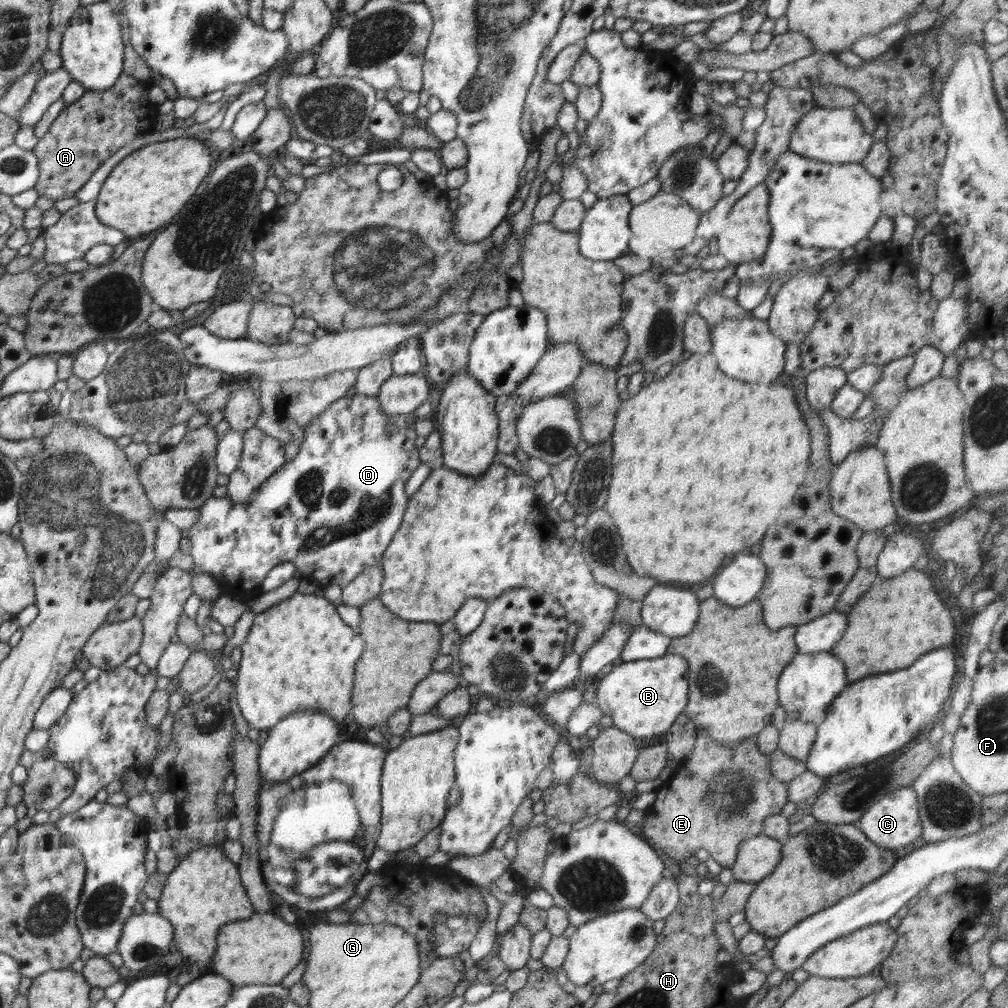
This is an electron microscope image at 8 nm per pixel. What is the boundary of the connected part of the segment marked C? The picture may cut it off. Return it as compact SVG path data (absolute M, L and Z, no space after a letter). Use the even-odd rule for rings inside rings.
M905 786L889 792L868 808L860 820L857 820L856 826L868 837L868 840L885 849L894 850L914 842L916 838L920 838L923 831L915 790L911 786Z

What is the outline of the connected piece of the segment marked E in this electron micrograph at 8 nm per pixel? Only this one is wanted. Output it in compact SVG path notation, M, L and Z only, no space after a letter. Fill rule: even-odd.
M704 728L698 732L695 740L698 738L702 738L702 742L695 744L692 752L674 770L669 778L670 786L665 781L655 791L656 800L646 809L642 834L664 857L671 858L674 864L704 848L720 866L731 868L740 843L748 837L762 835L764 820L780 813L789 801L787 785L774 778L770 757L759 749L757 736L745 737L740 742L726 746L716 742Z

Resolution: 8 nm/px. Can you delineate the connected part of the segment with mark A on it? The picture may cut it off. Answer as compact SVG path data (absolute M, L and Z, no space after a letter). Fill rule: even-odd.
M124 73L110 90L87 90L76 102L67 104L32 150L39 161L39 179L35 189L55 202L72 198L106 158L126 146L122 142L150 135L159 115L157 105L148 96L150 86L151 83Z

